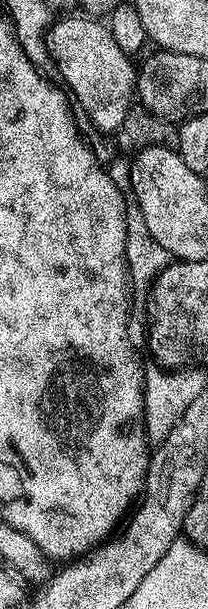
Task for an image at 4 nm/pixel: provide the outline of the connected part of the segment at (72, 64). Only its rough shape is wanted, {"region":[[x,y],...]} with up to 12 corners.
{"region":[[91,16],[52,21],[47,51],[97,129],[118,131],[136,63]]}

